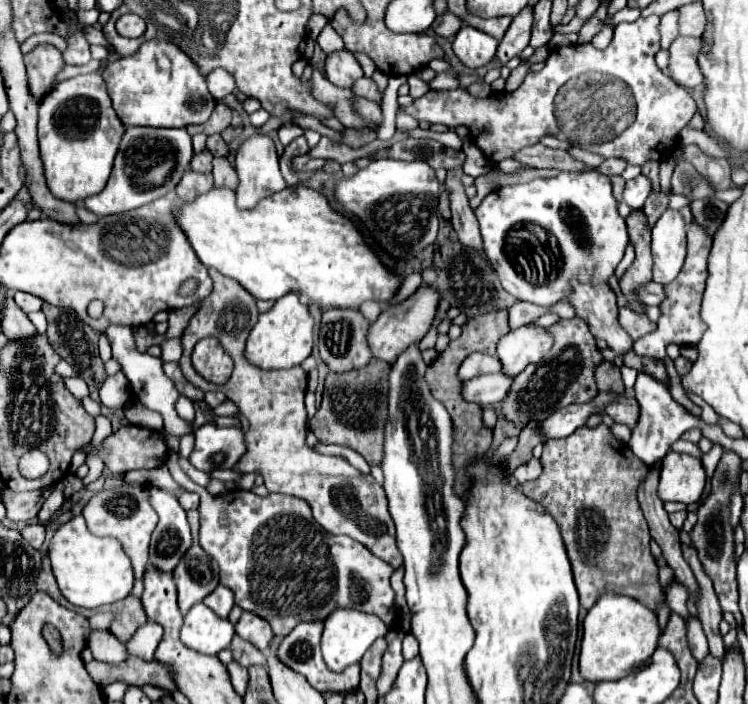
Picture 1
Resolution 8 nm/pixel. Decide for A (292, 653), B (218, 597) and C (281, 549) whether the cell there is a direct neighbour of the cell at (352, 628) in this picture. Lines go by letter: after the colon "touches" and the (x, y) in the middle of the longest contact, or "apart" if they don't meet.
A: touches (323, 657)
B: apart
C: touches (360, 611)

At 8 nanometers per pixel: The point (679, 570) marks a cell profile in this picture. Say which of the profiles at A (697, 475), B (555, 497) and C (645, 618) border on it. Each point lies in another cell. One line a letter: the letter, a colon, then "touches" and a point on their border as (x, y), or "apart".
A: touches (657, 484)
B: touches (640, 506)
C: apart

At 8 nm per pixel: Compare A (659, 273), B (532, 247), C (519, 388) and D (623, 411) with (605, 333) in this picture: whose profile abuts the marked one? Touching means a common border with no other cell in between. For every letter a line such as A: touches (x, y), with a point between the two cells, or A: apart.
A: apart
B: touches (582, 282)
C: touches (587, 324)
D: apart

